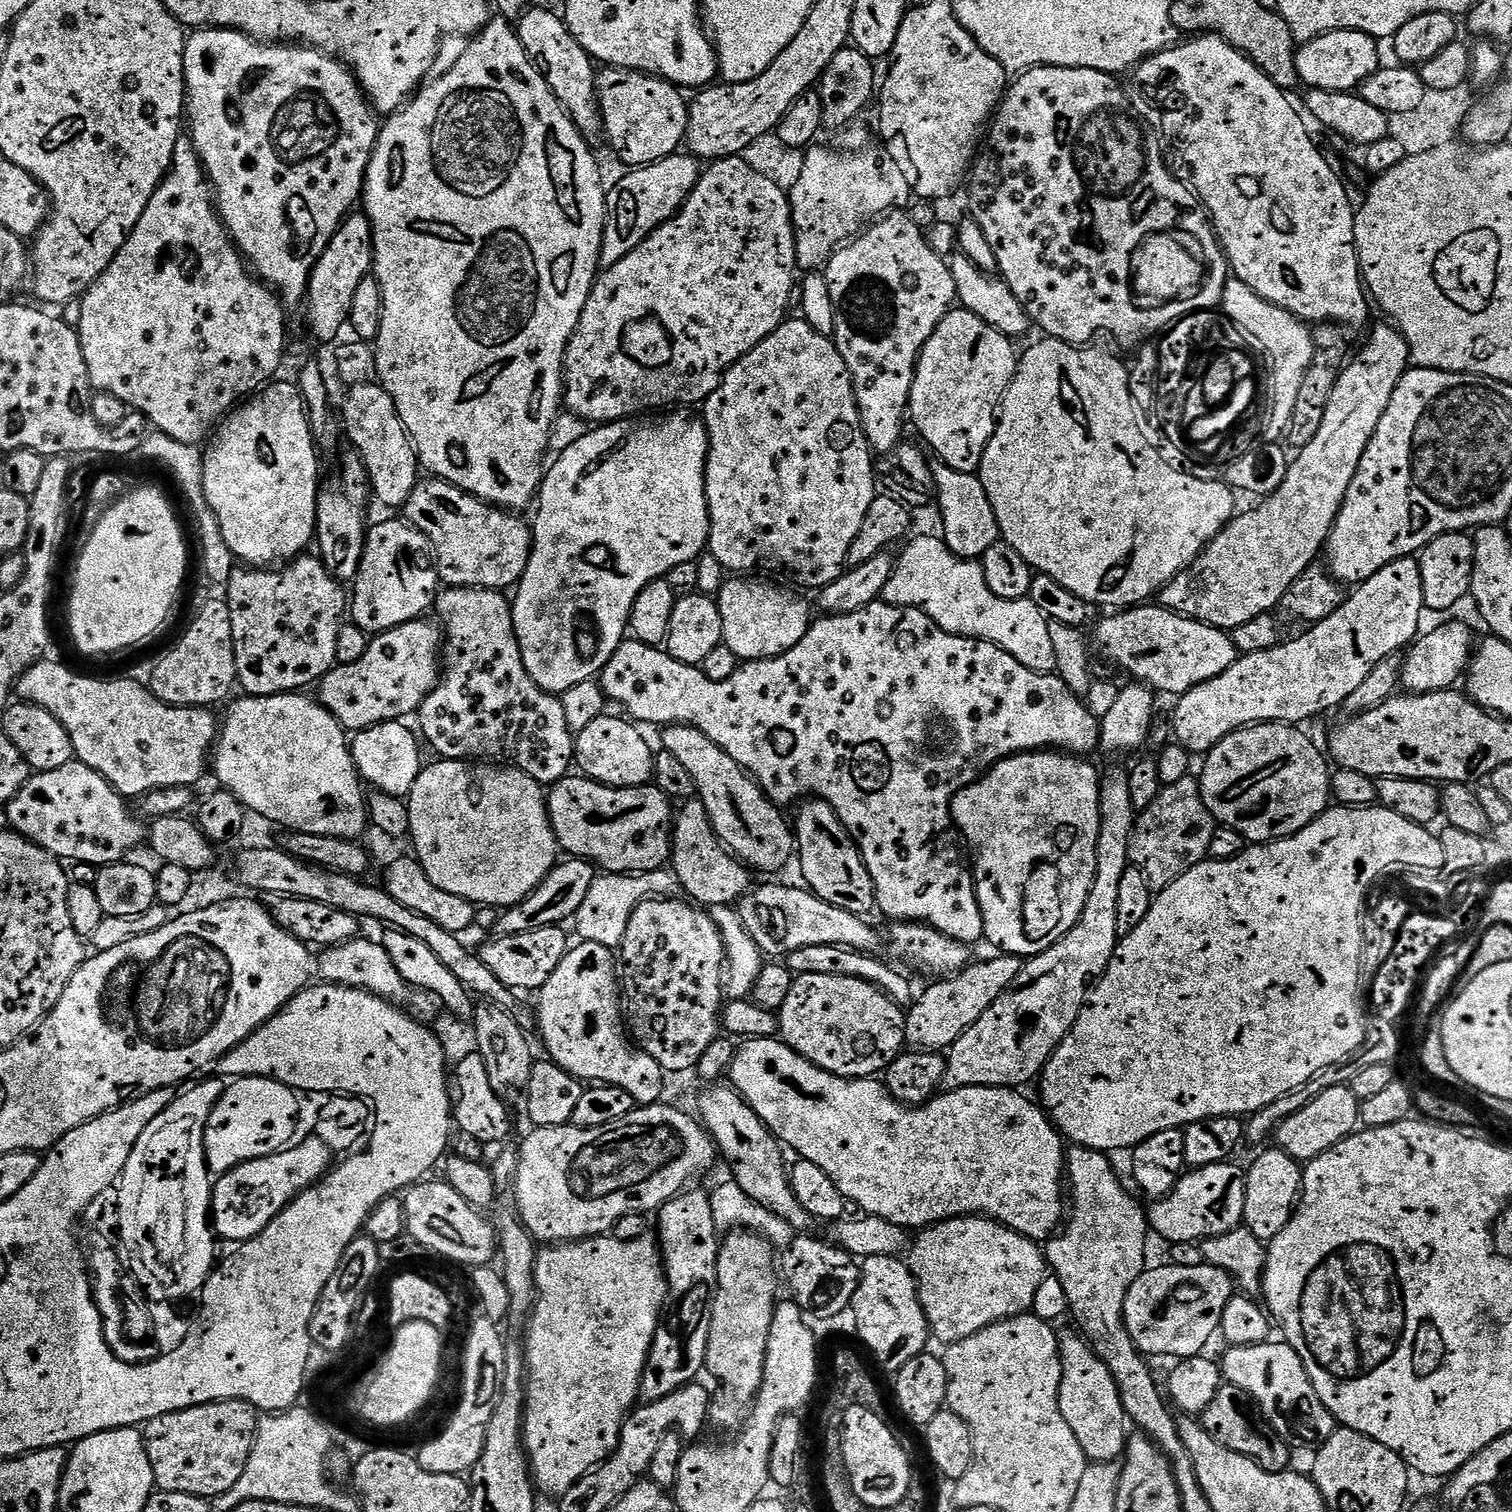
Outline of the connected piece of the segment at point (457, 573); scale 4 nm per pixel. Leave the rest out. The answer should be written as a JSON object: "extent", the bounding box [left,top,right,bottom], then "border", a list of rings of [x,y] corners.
{"extent":[402,478,532,590],"border":[[[428,478],[417,483],[402,509],[403,519],[426,534],[435,552],[434,563],[440,579],[449,588],[495,588],[508,590],[520,583],[532,553],[532,529],[529,521],[519,520],[519,515],[497,508],[464,492],[458,486],[439,478]]]}

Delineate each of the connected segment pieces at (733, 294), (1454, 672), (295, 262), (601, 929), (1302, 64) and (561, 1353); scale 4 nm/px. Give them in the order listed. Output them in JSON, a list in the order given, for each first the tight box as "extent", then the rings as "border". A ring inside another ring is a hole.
[{"extent":[563,156,796,426],"border":[[[728,156],[725,160],[709,163],[701,171],[700,180],[688,195],[683,208],[660,228],[654,229],[634,251],[626,254],[626,258],[622,258],[612,268],[603,269],[596,283],[592,285],[592,292],[588,295],[588,301],[580,315],[576,333],[573,334],[564,355],[563,403],[567,411],[599,426],[613,420],[636,418],[653,410],[667,409],[669,406],[699,405],[717,388],[725,372],[733,364],[737,364],[746,353],[754,350],[754,346],[761,344],[779,324],[784,323],[788,299],[791,296],[793,299],[794,296],[796,275],[796,231],[792,225],[792,201],[789,193],[780,189],[765,175],[758,174],[740,156]]]},{"extent":[1400,620,1474,696],"border":[[[1452,620],[1449,624],[1440,624],[1428,633],[1417,635],[1407,649],[1400,666],[1400,682],[1403,691],[1421,696],[1431,692],[1447,692],[1455,689],[1456,684],[1465,679],[1468,666],[1474,655],[1472,632],[1460,620]]]},{"extent":[184,28,381,309],"border":[[[202,28],[193,31],[184,45],[184,87],[186,89],[186,124],[192,127],[190,139],[196,147],[200,163],[214,189],[214,207],[232,237],[240,255],[250,265],[251,271],[263,280],[289,309],[305,303],[308,294],[308,279],[322,258],[322,250],[334,238],[346,217],[357,207],[364,190],[364,175],[368,172],[372,152],[380,139],[381,121],[364,95],[363,88],[352,75],[347,64],[329,56],[326,52],[311,46],[301,46],[296,42],[261,42],[252,40],[244,32],[235,28]],[[284,96],[292,96],[292,105],[284,112]]]},{"extent":[574,871,677,950],"border":[[[671,871],[637,872],[635,874],[600,874],[594,886],[586,894],[582,906],[578,906],[574,917],[576,932],[581,941],[598,942],[598,946],[616,950],[621,947],[623,935],[630,923],[630,914],[644,900],[668,898],[677,891],[676,877]]]},{"extent":[1296,30,1382,93],"border":[[[1334,30],[1313,40],[1303,41],[1296,50],[1300,84],[1305,89],[1355,93],[1360,84],[1382,66],[1380,48],[1376,44],[1379,44],[1377,37],[1358,30]]]},{"extent":[522,1234,668,1498],"border":[[[605,1234],[602,1236],[593,1236],[587,1240],[574,1240],[571,1242],[561,1242],[559,1244],[553,1244],[551,1246],[544,1246],[537,1251],[536,1254],[536,1305],[532,1311],[532,1315],[528,1318],[528,1326],[526,1329],[526,1335],[523,1337],[522,1343],[524,1346],[524,1363],[526,1365],[526,1395],[524,1397],[524,1450],[528,1453],[528,1462],[530,1465],[530,1471],[534,1481],[534,1487],[541,1497],[553,1496],[553,1498],[559,1498],[567,1494],[570,1490],[570,1486],[574,1486],[586,1475],[585,1469],[589,1464],[592,1464],[593,1460],[600,1460],[602,1456],[611,1456],[613,1450],[620,1445],[620,1427],[624,1425],[624,1420],[628,1416],[628,1413],[632,1411],[634,1405],[637,1403],[640,1396],[640,1379],[644,1373],[644,1367],[646,1366],[646,1358],[650,1354],[652,1349],[652,1343],[654,1342],[654,1334],[660,1328],[662,1323],[662,1317],[665,1307],[668,1303],[668,1279],[664,1273],[664,1257],[661,1253],[660,1246],[657,1237],[652,1234],[645,1234],[639,1236],[636,1240],[617,1240],[615,1235]]]}]

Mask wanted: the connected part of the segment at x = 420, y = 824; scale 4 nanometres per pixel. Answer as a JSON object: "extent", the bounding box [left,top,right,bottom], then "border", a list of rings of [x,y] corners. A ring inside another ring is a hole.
{"extent":[406,758,558,910],"border":[[[443,758],[435,761],[437,764],[421,767],[418,778],[414,782],[412,791],[406,797],[408,805],[408,817],[410,818],[410,841],[416,847],[414,851],[415,859],[419,860],[420,865],[426,870],[426,878],[438,886],[438,890],[446,890],[450,894],[458,894],[466,898],[470,903],[483,906],[489,904],[495,910],[512,908],[520,904],[528,897],[539,884],[545,880],[548,873],[556,867],[558,863],[558,845],[556,835],[552,829],[552,820],[548,817],[548,802],[546,799],[545,785],[539,784],[530,774],[511,766],[501,766],[495,762],[473,762],[471,760],[446,760]]]}

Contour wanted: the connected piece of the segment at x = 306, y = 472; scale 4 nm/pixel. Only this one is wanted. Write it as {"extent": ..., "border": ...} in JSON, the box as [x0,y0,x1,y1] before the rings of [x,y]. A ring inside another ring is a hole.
{"extent":[203,383,322,569],"border":[[[269,383],[267,387],[255,393],[247,402],[241,403],[239,407],[229,412],[223,423],[215,429],[214,435],[207,445],[207,448],[209,447],[208,450],[206,448],[206,451],[203,453],[205,498],[207,498],[209,506],[211,506],[214,514],[217,516],[226,544],[237,561],[262,569],[291,562],[297,556],[303,556],[309,551],[308,543],[311,545],[316,535],[316,497],[319,496],[322,487],[319,460],[321,457],[318,455],[318,449],[312,440],[312,431],[308,425],[308,410],[304,407],[304,399],[299,387],[295,383],[276,383]]]}

